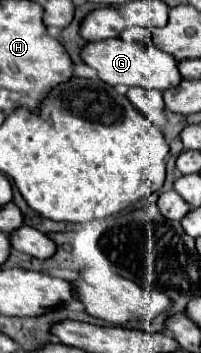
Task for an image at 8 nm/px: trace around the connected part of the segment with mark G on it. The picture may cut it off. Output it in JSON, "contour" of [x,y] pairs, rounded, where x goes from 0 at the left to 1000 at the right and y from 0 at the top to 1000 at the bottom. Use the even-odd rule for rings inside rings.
{"contour":[[[522,110],[483,122],[433,122],[423,139],[403,144],[403,161],[443,190],[483,201],[493,224],[542,241],[632,241],[632,246],[721,246],[721,252],[821,258],[821,252],[881,246],[910,229],[861,156],[761,127],[741,127],[741,144],[721,144],[692,127],[622,122],[602,110]]]}

